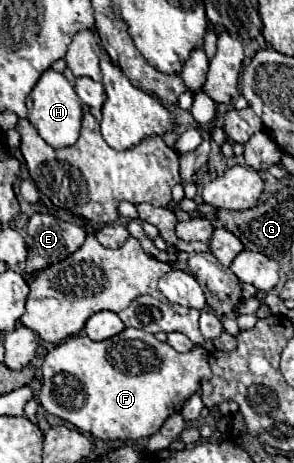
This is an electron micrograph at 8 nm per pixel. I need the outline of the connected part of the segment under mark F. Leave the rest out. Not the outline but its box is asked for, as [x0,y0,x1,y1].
[38,329,212,441]

